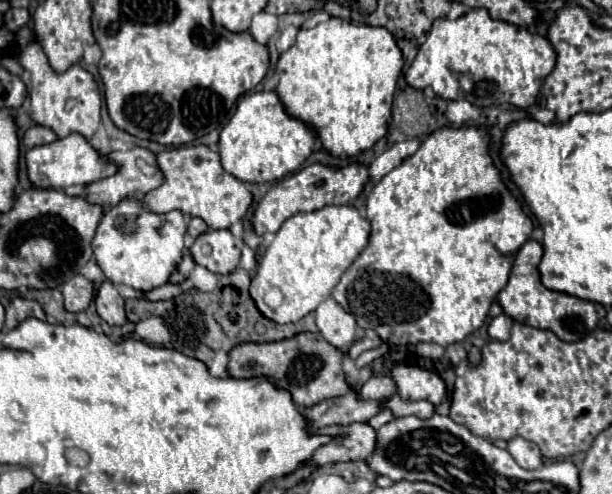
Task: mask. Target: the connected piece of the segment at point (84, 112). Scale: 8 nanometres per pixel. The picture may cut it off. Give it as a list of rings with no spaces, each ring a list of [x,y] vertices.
[[[28,43],[18,49],[16,59],[20,65],[30,73],[32,81],[32,113],[30,117],[44,127],[50,127],[58,137],[66,137],[70,133],[80,133],[86,139],[92,139],[100,125],[100,107],[102,97],[98,83],[94,81],[92,73],[88,73],[78,63],[68,67],[64,73],[54,71],[44,57],[44,51],[36,43]]]

